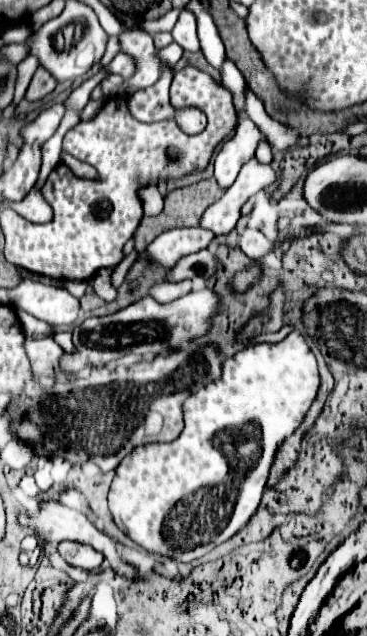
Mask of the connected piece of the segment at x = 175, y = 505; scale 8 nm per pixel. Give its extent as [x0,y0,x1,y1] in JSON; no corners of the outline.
[109,331,317,563]

